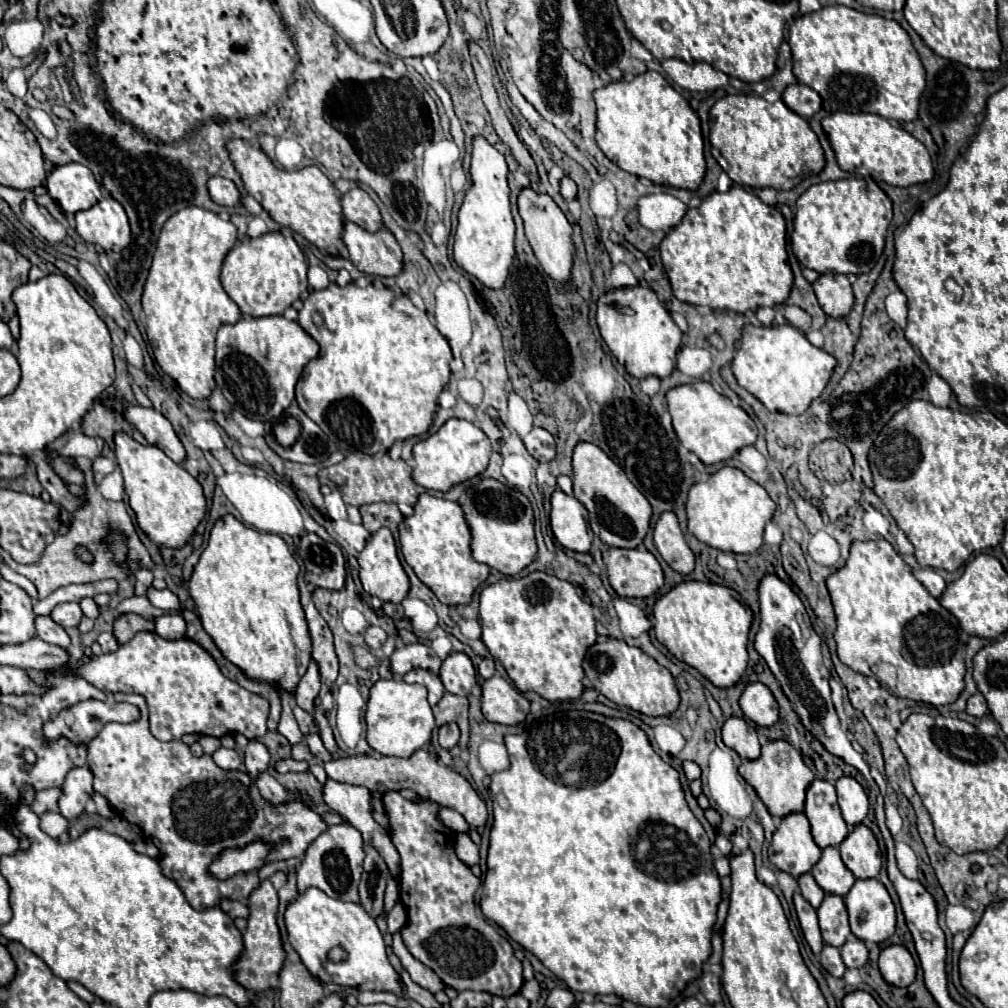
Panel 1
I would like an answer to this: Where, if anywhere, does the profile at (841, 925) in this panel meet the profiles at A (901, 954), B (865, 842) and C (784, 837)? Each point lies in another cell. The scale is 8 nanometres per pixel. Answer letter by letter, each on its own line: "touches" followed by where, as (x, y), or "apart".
A: apart
B: apart
C: apart

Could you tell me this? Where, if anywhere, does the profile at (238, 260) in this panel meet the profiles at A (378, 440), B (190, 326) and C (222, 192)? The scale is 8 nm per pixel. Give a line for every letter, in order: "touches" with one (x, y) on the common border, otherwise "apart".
A: touches (303, 295)
B: touches (221, 281)
C: apart

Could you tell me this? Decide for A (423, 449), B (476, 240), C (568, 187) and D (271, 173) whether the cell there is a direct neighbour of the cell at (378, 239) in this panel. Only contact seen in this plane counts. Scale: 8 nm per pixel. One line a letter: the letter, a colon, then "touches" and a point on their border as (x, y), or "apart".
A: apart
B: apart
C: apart
D: touches (341, 235)

